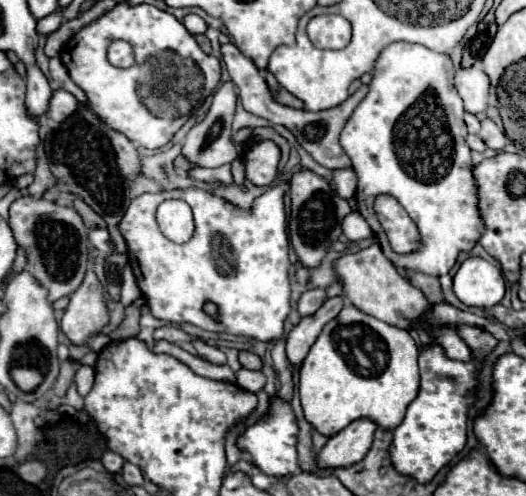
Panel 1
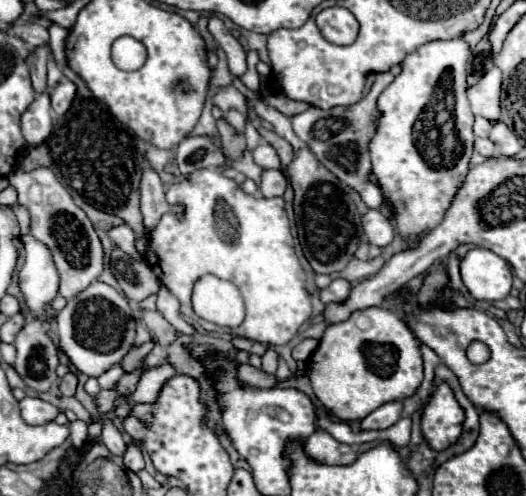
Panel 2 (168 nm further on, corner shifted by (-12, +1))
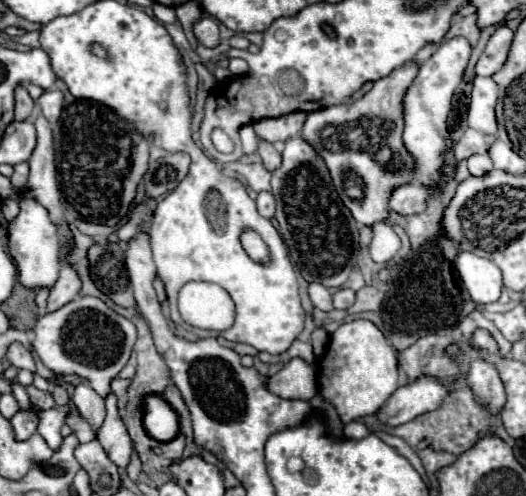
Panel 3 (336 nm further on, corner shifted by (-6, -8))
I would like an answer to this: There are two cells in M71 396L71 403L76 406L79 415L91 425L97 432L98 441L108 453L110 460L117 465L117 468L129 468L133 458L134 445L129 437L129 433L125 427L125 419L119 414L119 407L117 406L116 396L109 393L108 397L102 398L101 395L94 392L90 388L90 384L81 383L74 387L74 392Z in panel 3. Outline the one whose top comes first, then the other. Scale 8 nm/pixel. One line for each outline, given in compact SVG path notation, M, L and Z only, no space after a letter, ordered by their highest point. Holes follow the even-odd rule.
M87 383L76 385L70 396L71 403L78 409L79 415L96 431L105 419L105 398L95 393Z
M112 392L105 397L105 409L105 419L96 430L98 441L118 469L128 469L133 458L134 445L126 430L125 419L119 414L116 396Z

